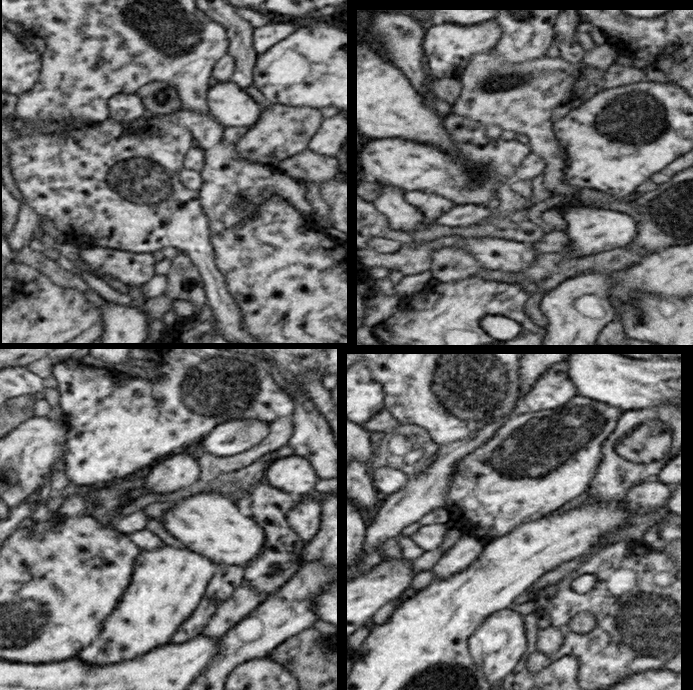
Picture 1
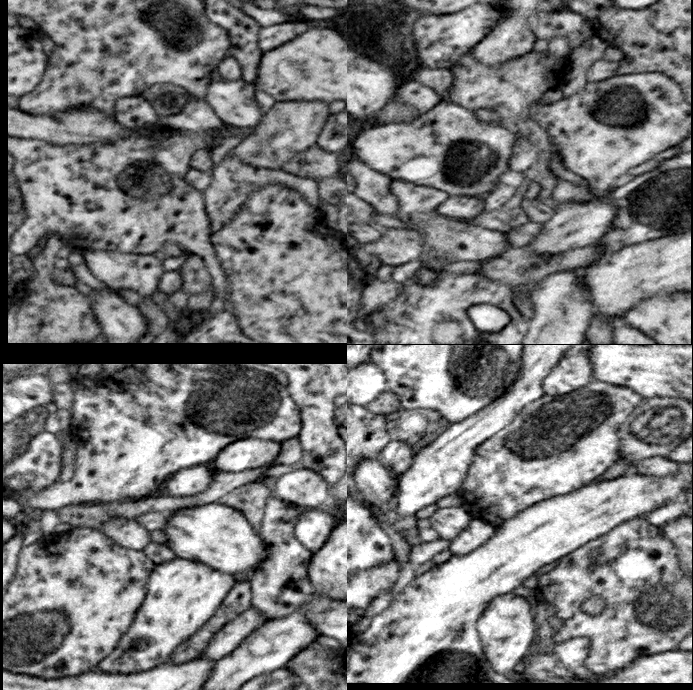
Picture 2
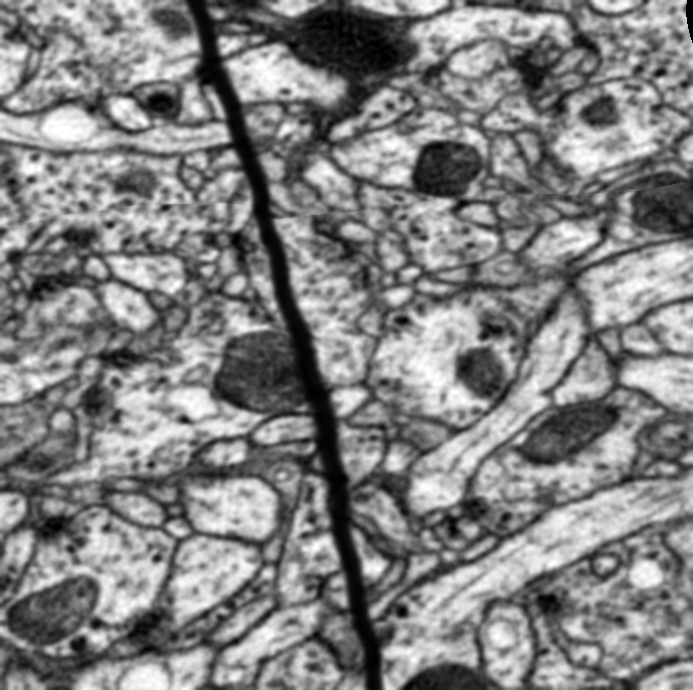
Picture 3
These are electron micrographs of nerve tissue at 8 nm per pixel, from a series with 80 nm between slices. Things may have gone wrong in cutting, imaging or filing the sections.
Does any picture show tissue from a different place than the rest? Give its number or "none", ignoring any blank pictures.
none

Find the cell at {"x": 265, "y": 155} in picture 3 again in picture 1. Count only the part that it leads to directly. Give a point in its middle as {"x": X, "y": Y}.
{"x": 307, "y": 166}

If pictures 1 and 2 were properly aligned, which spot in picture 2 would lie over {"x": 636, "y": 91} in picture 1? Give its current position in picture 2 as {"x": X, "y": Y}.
{"x": 623, "y": 81}

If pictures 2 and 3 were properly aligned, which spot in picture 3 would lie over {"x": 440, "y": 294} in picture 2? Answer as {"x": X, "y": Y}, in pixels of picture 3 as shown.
{"x": 445, "y": 297}

